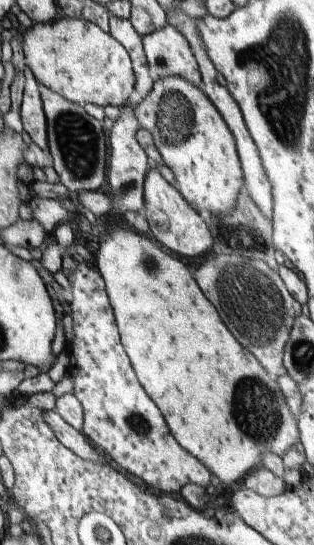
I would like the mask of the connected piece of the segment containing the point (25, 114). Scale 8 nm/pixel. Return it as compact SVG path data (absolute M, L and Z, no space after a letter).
M29 67L25 69L25 80L26 87L19 111L22 125L33 146L49 153L46 116L42 107L39 84L29 71Z

